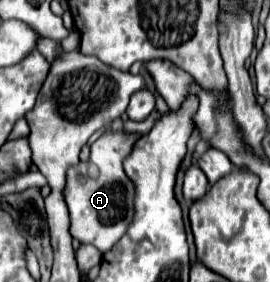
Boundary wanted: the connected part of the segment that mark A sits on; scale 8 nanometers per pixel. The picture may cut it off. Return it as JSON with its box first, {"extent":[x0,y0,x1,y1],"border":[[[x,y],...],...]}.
{"extent":[64,132,138,252],"border":[[[106,132],[92,144],[88,162],[68,168],[64,198],[70,210],[70,234],[80,244],[92,244],[100,252],[106,252],[126,232],[134,216],[134,186],[124,174],[122,160],[130,154],[136,138],[138,136],[126,136],[124,132]]]}

